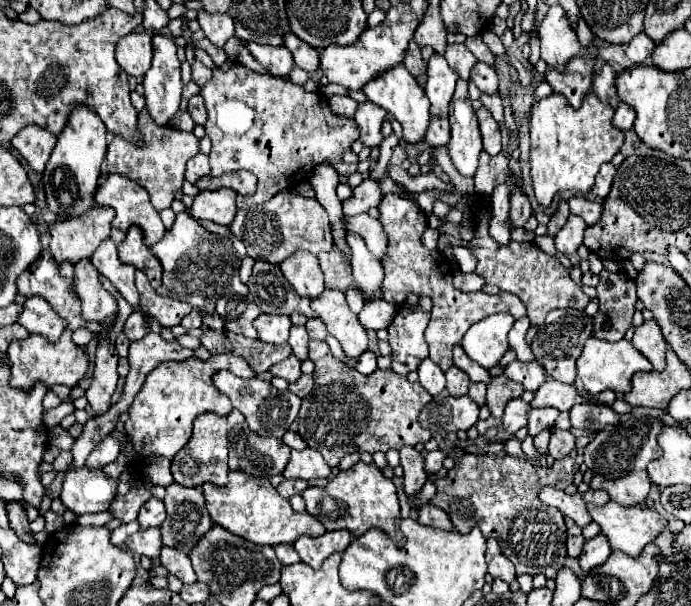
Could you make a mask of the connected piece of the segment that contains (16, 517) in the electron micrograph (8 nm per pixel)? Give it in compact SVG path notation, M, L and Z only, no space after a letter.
M16 502L8 504L6 508L8 508L8 516L10 516L10 526L12 526L12 530L20 536L22 542L34 544L34 538L32 538L32 534L30 534L30 522L28 522L28 518L26 518L24 508L22 508L20 504L16 504Z

